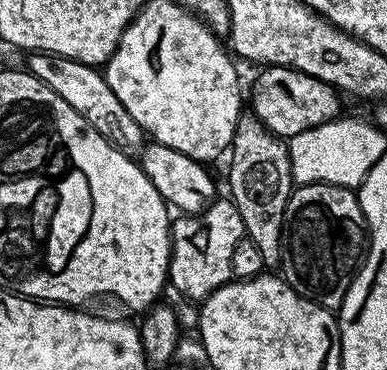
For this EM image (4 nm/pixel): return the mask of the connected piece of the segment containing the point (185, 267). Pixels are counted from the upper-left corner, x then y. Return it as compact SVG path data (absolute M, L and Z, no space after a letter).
M219 197L199 215L180 214L178 218L171 224L171 260L167 278L170 286L175 286L185 298L202 301L221 285L232 282L233 249L237 241L245 237L241 213L237 213L230 198Z

